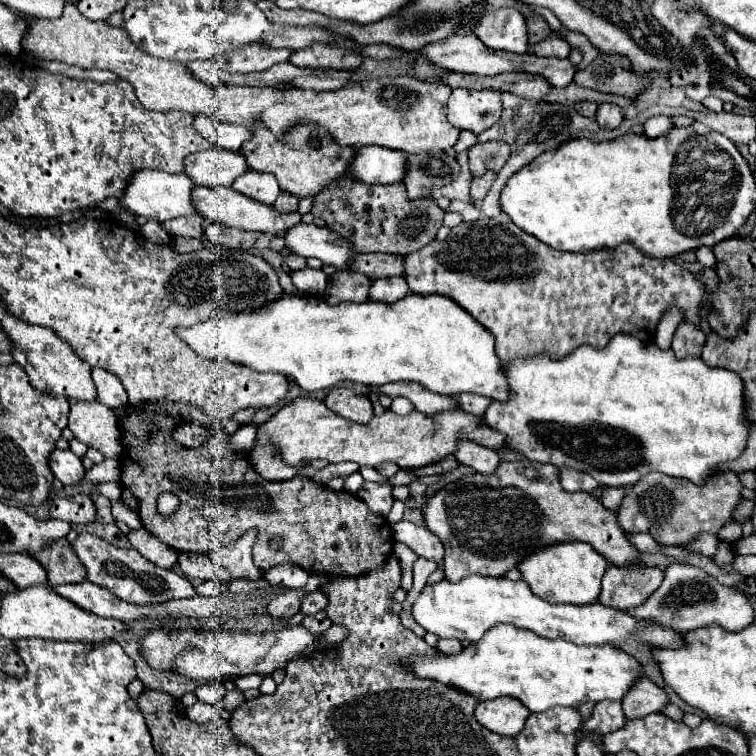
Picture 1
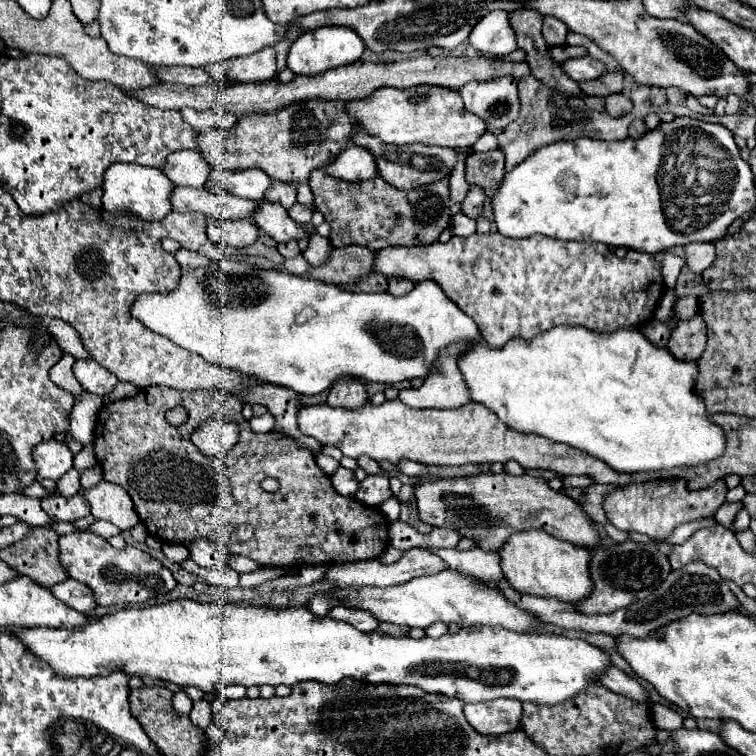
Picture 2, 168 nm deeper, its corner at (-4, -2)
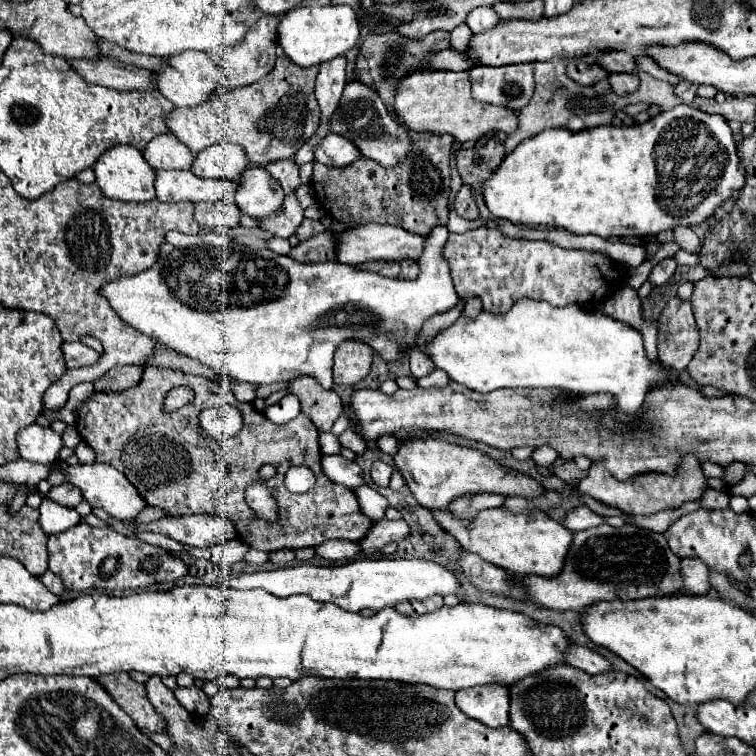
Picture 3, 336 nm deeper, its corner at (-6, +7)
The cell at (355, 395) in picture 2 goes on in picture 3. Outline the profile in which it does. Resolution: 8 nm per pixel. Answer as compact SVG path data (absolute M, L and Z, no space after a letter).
M347 339L335 349L335 363L333 363L333 381L337 385L353 385L367 377L373 359L373 349L359 341Z

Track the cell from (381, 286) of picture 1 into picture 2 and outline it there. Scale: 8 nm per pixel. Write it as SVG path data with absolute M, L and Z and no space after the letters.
M393 276L393 278L389 278L389 288L387 288L387 292L389 292L391 296L405 296L413 286L415 286L415 284L413 284L411 280Z

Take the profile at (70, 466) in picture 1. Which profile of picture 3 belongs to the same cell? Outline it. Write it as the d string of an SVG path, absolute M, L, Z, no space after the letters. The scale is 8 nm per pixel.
M39 423L27 425L17 433L19 455L27 461L53 463L57 461L57 453L61 447L63 447L61 435Z

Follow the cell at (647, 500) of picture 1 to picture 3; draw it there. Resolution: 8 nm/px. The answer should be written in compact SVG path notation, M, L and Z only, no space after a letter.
M695 455L681 457L677 467L675 467L675 475L639 473L627 481L619 481L601 463L593 463L591 469L587 471L587 477L583 477L579 481L581 493L585 493L593 499L599 499L607 505L613 505L613 507L617 507L629 515L653 515L653 513L663 511L663 509L681 507L687 501L697 501L705 489L707 489L705 487L705 475L703 475L701 465L695 459Z

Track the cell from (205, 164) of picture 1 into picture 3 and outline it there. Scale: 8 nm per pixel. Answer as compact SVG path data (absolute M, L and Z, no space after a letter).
M171 133L157 135L141 151L153 169L189 169L193 153Z

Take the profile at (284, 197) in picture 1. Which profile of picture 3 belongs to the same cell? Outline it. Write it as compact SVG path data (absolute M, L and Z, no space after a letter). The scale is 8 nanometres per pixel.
M283 159L283 161L275 161L275 163L267 163L265 169L281 183L285 193L295 191L301 181L299 181L299 167L293 163L293 159Z

